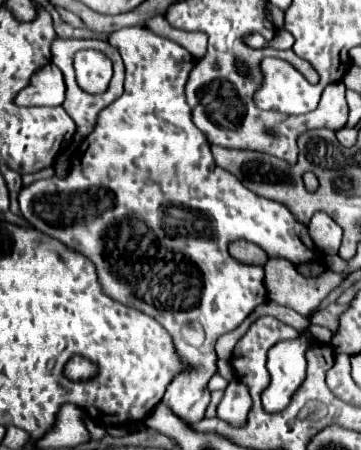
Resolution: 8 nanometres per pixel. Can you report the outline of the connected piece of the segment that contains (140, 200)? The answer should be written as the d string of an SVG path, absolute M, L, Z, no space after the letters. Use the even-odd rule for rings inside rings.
M123 28L123 30L117 30L109 36L109 44L115 46L125 62L125 92L121 98L117 98L113 104L109 104L105 110L101 110L99 118L97 118L97 126L95 130L89 134L89 138L85 138L81 142L81 146L75 150L73 154L73 160L71 160L71 168L69 168L69 174L65 178L49 178L49 180L37 180L33 182L31 186L23 188L19 192L19 208L21 208L21 214L23 218L37 230L41 230L43 234L49 234L53 238L57 238L59 242L63 242L65 246L69 246L71 250L77 250L81 252L83 256L87 256L95 268L97 268L97 276L99 276L99 284L103 288L103 292L119 302L119 304L125 304L125 306L131 306L133 302L133 308L137 308L139 312L145 312L149 314L151 318L155 318L171 336L173 336L173 342L175 342L175 348L177 352L181 354L181 360L187 362L189 366L193 366L191 372L185 372L185 374L179 374L171 384L169 384L169 390L165 392L163 396L163 404L175 414L179 416L183 422L189 422L189 424L195 424L199 420L203 420L205 416L205 408L209 404L209 390L207 390L207 382L209 378L217 372L217 356L215 356L215 340L225 334L225 332L231 332L235 330L249 314L255 306L259 306L261 302L267 300L267 292L265 292L265 286L263 286L263 268L261 266L251 266L251 264L241 264L237 262L235 258L231 258L227 254L227 246L229 242L233 240L239 240L239 238L245 238L249 242L255 242L259 244L263 250L269 252L271 258L285 258L293 264L299 264L299 262L305 262L305 260L321 260L323 254L313 246L309 234L307 234L307 228L303 224L299 224L293 214L279 202L273 202L273 200L267 200L263 196L257 196L255 192L251 192L249 188L245 188L241 184L241 180L237 176L233 176L231 172L219 168L215 162L213 162L213 156L211 156L211 150L209 150L209 142L205 138L205 134L201 134L201 130L193 124L191 120L191 108L187 106L185 102L185 82L187 82L187 76L193 68L193 56L181 48L179 44L167 40L167 38L161 38L153 32L149 32L147 28ZM189 324L201 324L203 326L203 332L205 332L205 340L201 346L191 346L185 342L183 338L183 328L189 326Z

